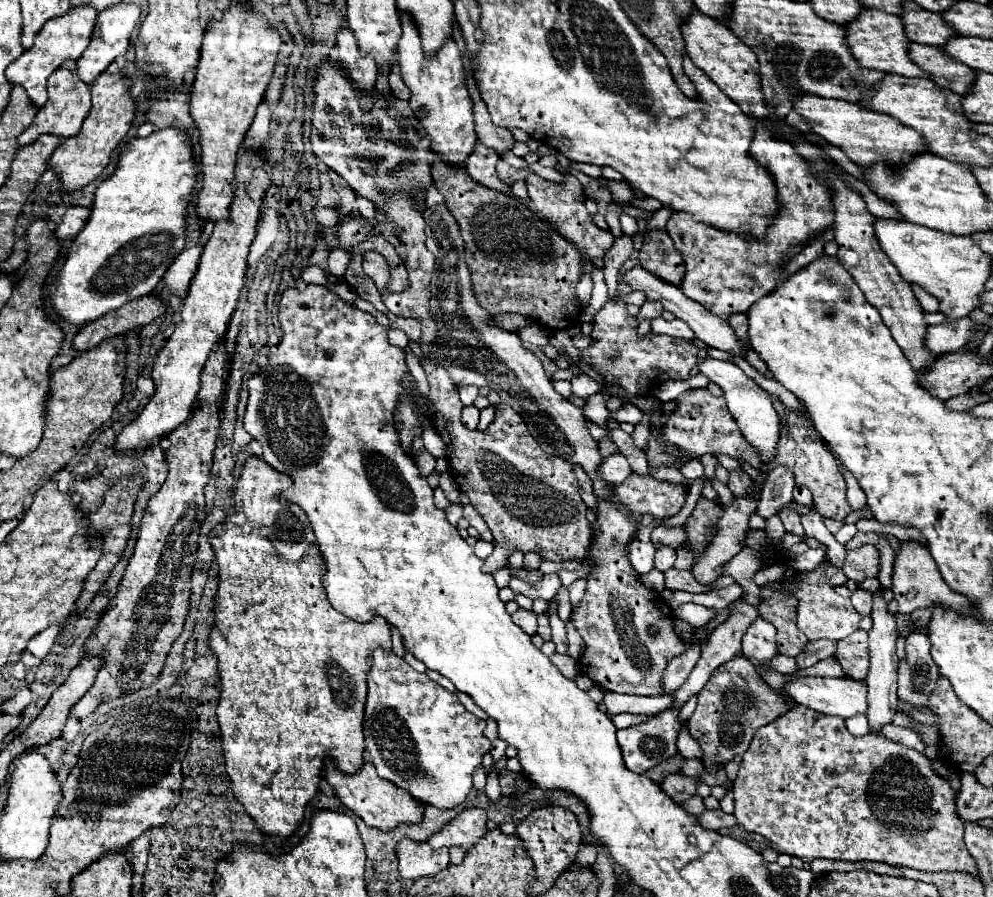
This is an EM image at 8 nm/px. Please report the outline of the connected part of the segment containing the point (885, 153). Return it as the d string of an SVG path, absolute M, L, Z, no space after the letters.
M805 93L793 97L793 111L799 113L809 123L813 133L821 135L831 145L841 147L855 165L869 167L869 163L881 159L897 161L905 159L905 155L913 155L913 151L927 151L927 145L917 131L897 123L895 119L889 119L889 115L877 115L877 111L865 111L863 107L857 107L851 101L825 99L813 93Z

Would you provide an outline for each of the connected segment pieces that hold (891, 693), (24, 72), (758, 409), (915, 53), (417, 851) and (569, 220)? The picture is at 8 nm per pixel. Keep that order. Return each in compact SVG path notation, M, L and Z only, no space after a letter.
M875 593L875 603L873 603L873 629L869 631L869 657L871 657L871 669L869 675L865 679L867 687L869 687L869 711L867 711L867 719L869 719L869 727L871 731L879 731L879 727L883 727L885 723L891 723L895 711L897 711L897 667L899 667L899 657L895 655L895 641L897 641L897 625L895 625L895 617L889 611L889 605L883 601L881 593Z
M83 7L81 11L69 11L61 19L51 19L49 23L45 23L45 27L37 33L35 45L31 49L27 49L17 61L13 61L7 67L7 71L5 71L7 81L11 85L21 85L27 91L31 103L35 107L43 107L47 103L47 89L45 89L47 77L55 69L59 69L65 61L77 61L83 55L83 51L87 49L87 45L91 41L95 17L97 17L95 11L89 11L89 7Z
M705 357L703 361L697 363L697 367L703 375L707 375L713 383L717 383L723 389L729 413L737 421L737 425L739 425L741 433L747 437L747 441L757 447L757 451L761 453L761 459L773 459L775 443L779 439L779 415L773 409L771 395L767 391L763 391L753 379L749 379L731 361L719 361L719 359L713 359L713 357Z
M909 45L909 59L921 67L927 75L931 75L931 81L939 87L945 87L957 95L965 95L975 71L965 67L963 63L957 63L949 55L943 53L941 47L935 45Z
M409 837L397 841L399 873L403 879L435 875L449 865L449 849L433 849L429 843L417 843Z
M555 165L555 169L565 177L563 183L553 183L553 181L547 181L535 173L529 173L527 175L527 189L529 189L529 199L533 201L531 205L535 207L537 213L541 213L545 219L549 219L557 229L559 233L569 239L573 245L577 245L579 249L583 249L585 257L593 263L593 265L599 265L603 267L603 255L605 251L613 245L613 235L611 231L601 231L589 211L585 209L585 193L583 193L583 187L581 183L575 179L575 175L571 175L569 169L561 167L561 165Z

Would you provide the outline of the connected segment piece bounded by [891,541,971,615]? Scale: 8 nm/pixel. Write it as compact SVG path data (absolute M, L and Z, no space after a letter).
M905 541L901 543L901 549L895 557L895 569L893 569L893 587L891 587L895 599L897 599L897 611L899 613L913 613L915 609L919 607L933 607L933 605L943 605L943 607L949 607L961 615L967 615L971 613L971 605L969 601L951 591L947 587L947 583L941 579L941 573L937 571L937 565L933 563L933 557L929 555L929 551L917 543L917 541Z

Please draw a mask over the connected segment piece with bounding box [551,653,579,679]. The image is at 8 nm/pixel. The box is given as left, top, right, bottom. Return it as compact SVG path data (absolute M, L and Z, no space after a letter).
M553 653L551 659L557 659L557 667L559 671L567 677L567 679L573 679L577 675L577 659L573 659L571 655L561 655L561 653Z

